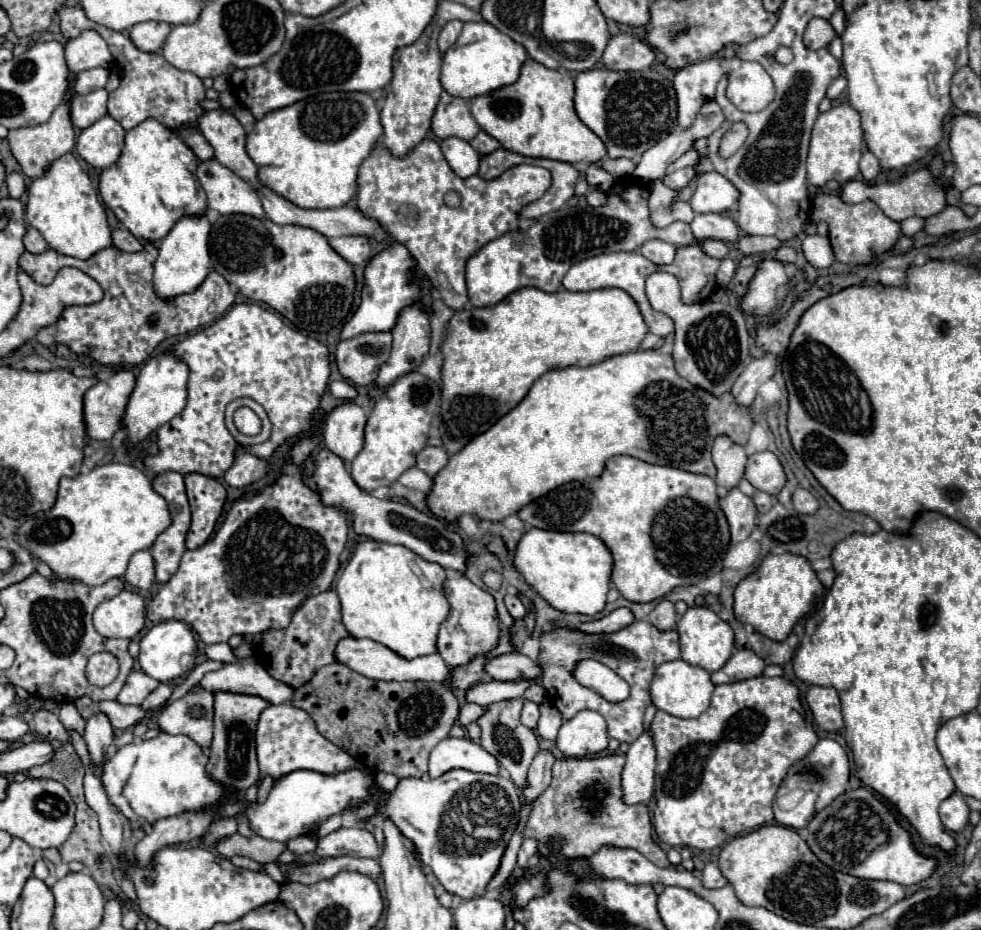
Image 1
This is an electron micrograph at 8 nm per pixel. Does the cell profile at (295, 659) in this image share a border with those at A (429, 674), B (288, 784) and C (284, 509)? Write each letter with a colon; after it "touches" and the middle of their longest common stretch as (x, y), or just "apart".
A: touches (335, 647)
B: apart
C: touches (295, 611)

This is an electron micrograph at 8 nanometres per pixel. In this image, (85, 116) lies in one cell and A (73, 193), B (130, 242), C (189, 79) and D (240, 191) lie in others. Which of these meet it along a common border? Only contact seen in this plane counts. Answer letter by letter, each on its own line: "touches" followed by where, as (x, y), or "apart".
A: apart
B: apart
C: touches (106, 103)
D: apart

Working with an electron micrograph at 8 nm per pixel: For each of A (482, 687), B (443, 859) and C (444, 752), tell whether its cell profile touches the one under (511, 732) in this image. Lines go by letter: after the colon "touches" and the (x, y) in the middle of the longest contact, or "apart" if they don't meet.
A: touches (503, 699)
B: touches (515, 784)
C: touches (491, 754)

